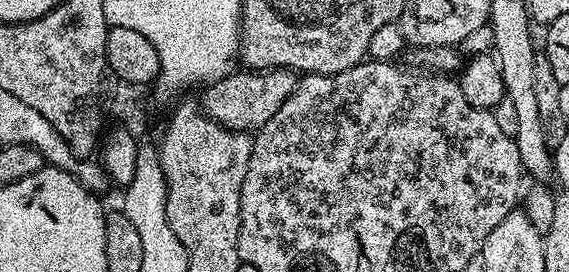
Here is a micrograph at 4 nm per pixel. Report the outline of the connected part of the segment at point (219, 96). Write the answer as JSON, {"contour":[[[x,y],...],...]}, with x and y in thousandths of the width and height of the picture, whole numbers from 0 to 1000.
{"contour":[[[445,254],[413,257],[367,309],[351,360],[351,390],[362,412],[364,430],[378,438],[388,467],[399,467],[409,482],[452,485],[478,430],[485,430],[485,401],[513,357],[518,313],[524,309],[525,279],[515,261],[483,254],[478,261],[448,261]]]}

